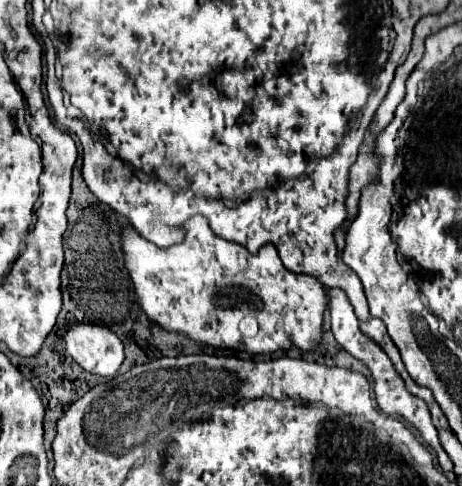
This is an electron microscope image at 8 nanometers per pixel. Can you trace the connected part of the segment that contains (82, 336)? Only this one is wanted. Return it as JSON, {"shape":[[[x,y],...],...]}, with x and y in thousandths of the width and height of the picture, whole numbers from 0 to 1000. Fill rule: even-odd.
{"shape":[[[165,665],[139,689],[147,730],[186,763],[216,776],[247,776],[268,743],[268,710],[225,669]]]}

